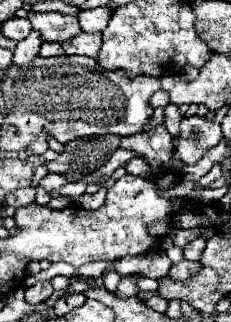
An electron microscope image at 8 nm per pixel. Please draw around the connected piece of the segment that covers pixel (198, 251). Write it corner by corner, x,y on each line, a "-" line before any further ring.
197,238
197,240
189,242
189,244
183,248
187,260
199,260
201,254
203,254
203,250
205,250
205,238

